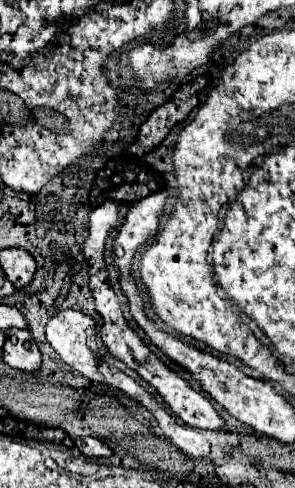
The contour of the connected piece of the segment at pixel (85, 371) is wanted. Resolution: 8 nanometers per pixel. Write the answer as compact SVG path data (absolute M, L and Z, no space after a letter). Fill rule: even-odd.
M63 310L53 316L53 324L47 324L45 340L67 366L93 382L103 382L99 360L87 346L89 332L97 332L93 318L77 310Z

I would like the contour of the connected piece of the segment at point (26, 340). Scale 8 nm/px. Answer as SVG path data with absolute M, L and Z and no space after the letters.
M13 330L13 334L17 336L17 342L13 344L11 340L5 340L5 348L3 348L3 360L17 370L23 372L35 372L41 366L41 352L33 340L33 336L29 334L29 330Z

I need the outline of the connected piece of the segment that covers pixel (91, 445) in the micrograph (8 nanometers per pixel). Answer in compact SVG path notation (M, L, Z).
M77 438L75 440L75 446L85 454L85 456L95 456L95 458L101 458L101 456L111 456L111 450L107 444L103 444L101 440L97 438Z

